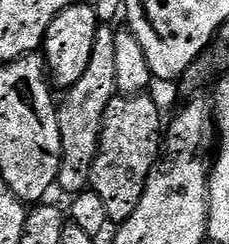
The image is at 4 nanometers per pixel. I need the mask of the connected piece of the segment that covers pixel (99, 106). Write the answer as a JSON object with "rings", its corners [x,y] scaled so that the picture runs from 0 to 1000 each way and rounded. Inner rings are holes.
{"rings":[[[437,111],[406,160],[406,225],[389,225],[389,275],[354,324],[271,385],[253,418],[258,516],[266,520],[266,619],[275,664],[258,689],[253,770],[297,799],[367,787],[393,762],[415,639],[432,615],[432,541],[450,529],[459,439],[511,389],[507,123]]]}

